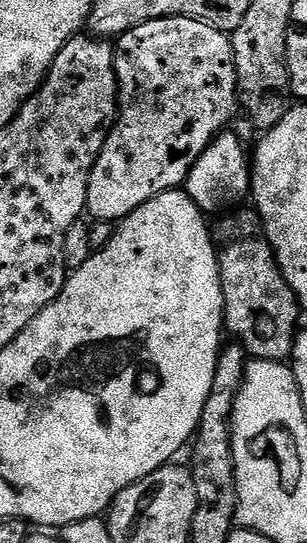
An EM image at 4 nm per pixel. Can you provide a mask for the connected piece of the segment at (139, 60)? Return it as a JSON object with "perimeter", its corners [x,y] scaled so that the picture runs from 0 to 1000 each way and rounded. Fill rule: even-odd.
{"perimeter":[[[515,33],[485,37],[420,59],[391,63],[381,72],[375,96],[375,138],[388,149],[388,214],[375,219],[375,232],[362,239],[362,249],[349,252],[342,273],[329,287],[309,298],[303,317],[290,324],[290,354],[283,355],[280,392],[300,394],[309,409],[371,409],[420,400],[459,376],[508,365],[515,357],[534,357],[554,350],[580,350],[606,337],[616,317],[629,302],[642,302],[642,287],[668,280],[668,273],[713,247],[743,238],[739,232],[772,210],[772,133],[765,131],[765,98],[752,87],[752,72],[730,57],[694,52],[678,41],[658,41],[638,33]]]}

